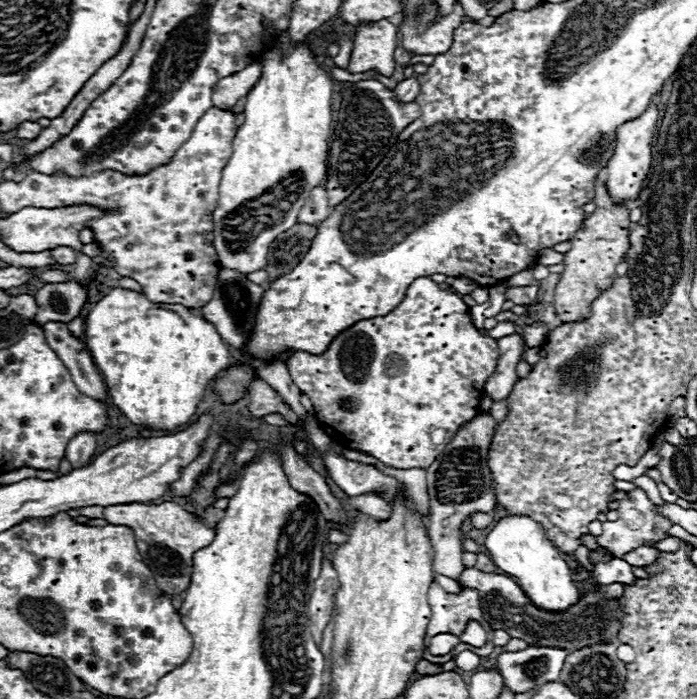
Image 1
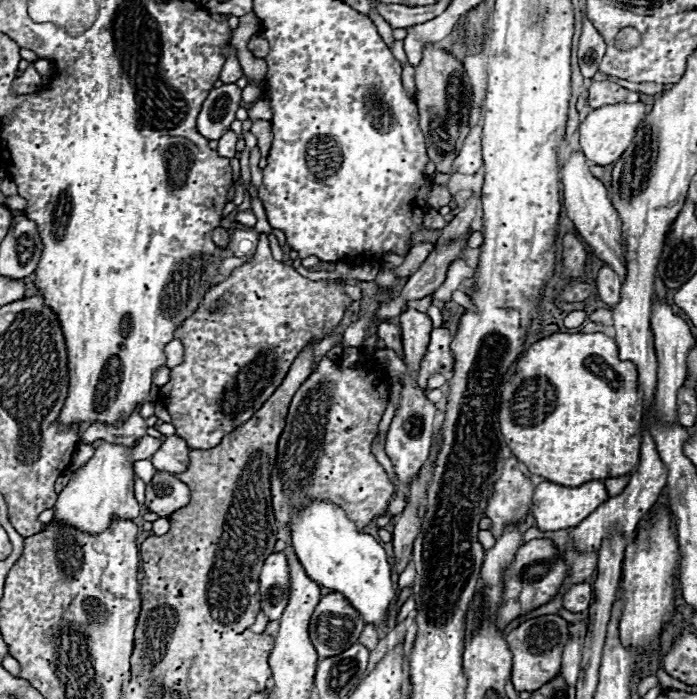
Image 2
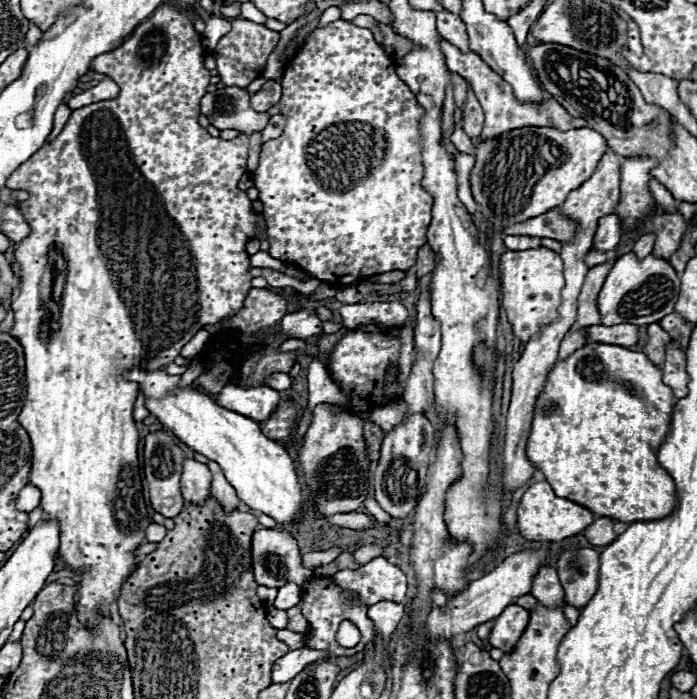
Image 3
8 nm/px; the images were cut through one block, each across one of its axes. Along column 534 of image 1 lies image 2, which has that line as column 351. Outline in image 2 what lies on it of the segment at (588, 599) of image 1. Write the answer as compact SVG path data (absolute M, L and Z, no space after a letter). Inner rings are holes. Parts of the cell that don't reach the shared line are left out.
M330 592L318 602L310 620L310 640L318 650L318 656L336 656L348 646L356 644L366 622L348 606L342 594Z

